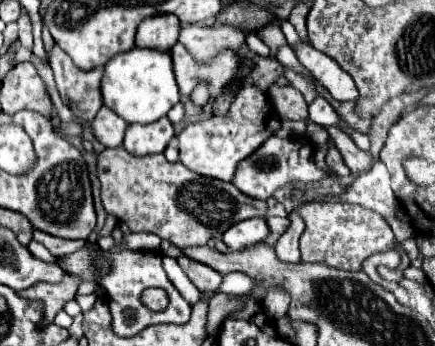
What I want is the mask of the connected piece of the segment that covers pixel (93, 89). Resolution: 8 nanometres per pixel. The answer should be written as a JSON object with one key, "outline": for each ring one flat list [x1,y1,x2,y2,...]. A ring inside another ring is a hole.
{"outline":[[58,45,50,49,50,67,54,71,58,91,62,93,62,97,68,97,74,115,84,121,94,119,94,115,102,107,100,81,104,67,82,71,74,67,72,59]]}

